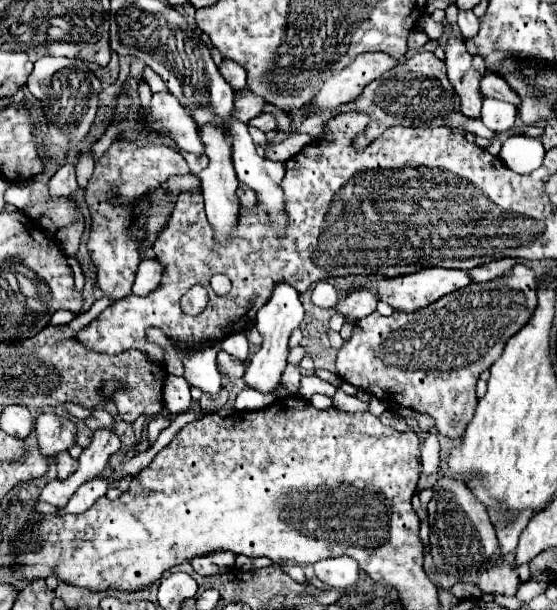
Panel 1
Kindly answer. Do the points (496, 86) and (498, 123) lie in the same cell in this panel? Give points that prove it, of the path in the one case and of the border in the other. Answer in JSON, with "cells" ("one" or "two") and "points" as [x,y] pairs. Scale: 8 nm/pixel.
{"cells":"two","points":[[484,98],[494,98],[503,102],[510,102],[511,104],[514,104],[517,107]]}

